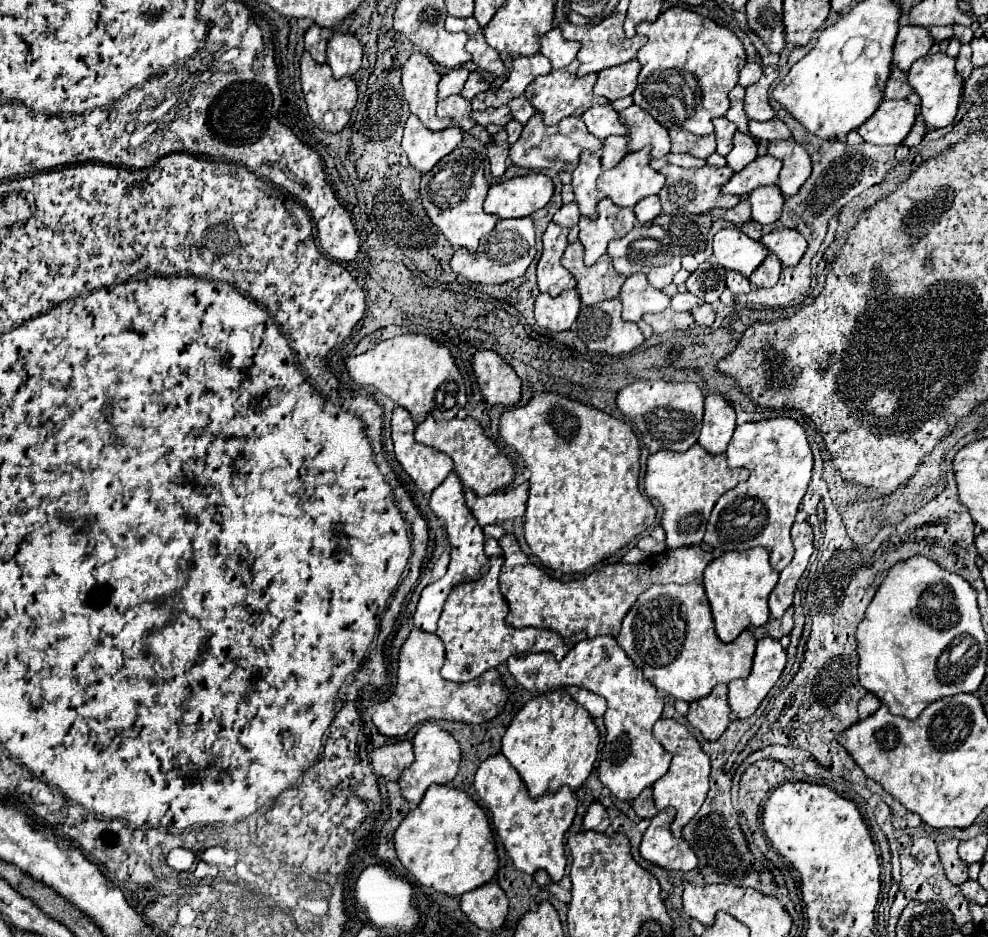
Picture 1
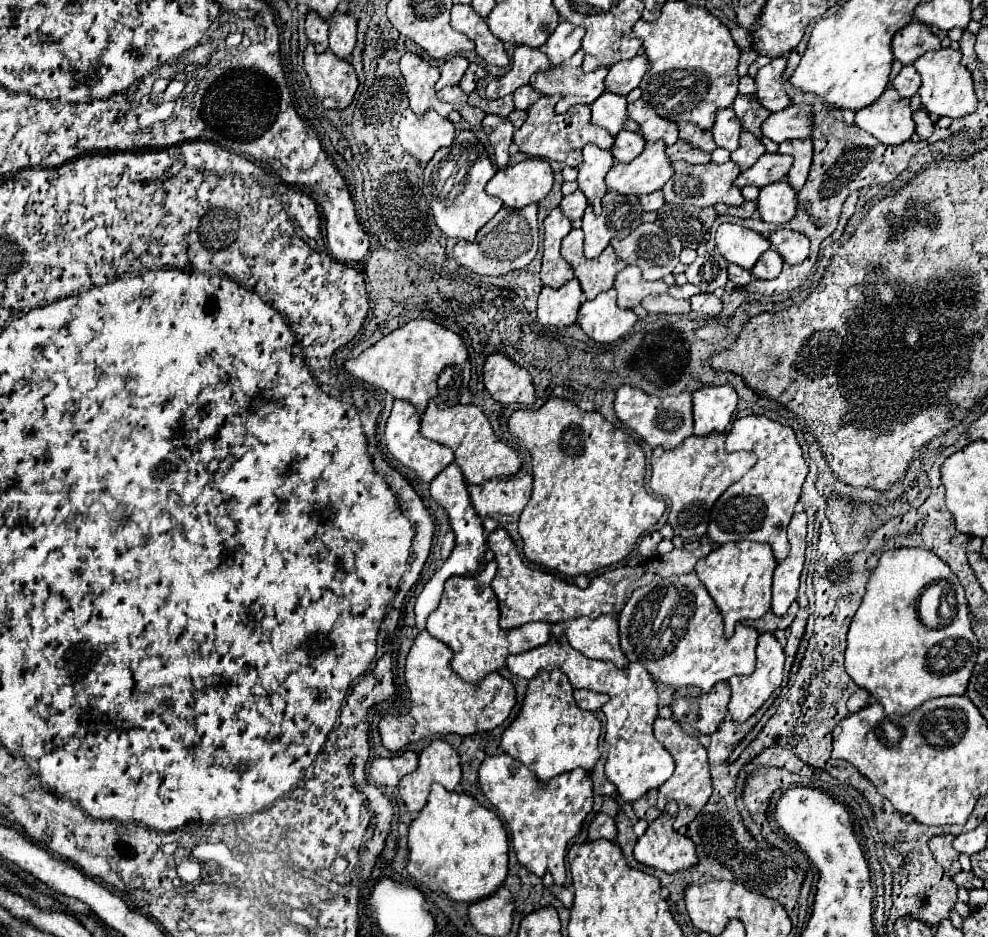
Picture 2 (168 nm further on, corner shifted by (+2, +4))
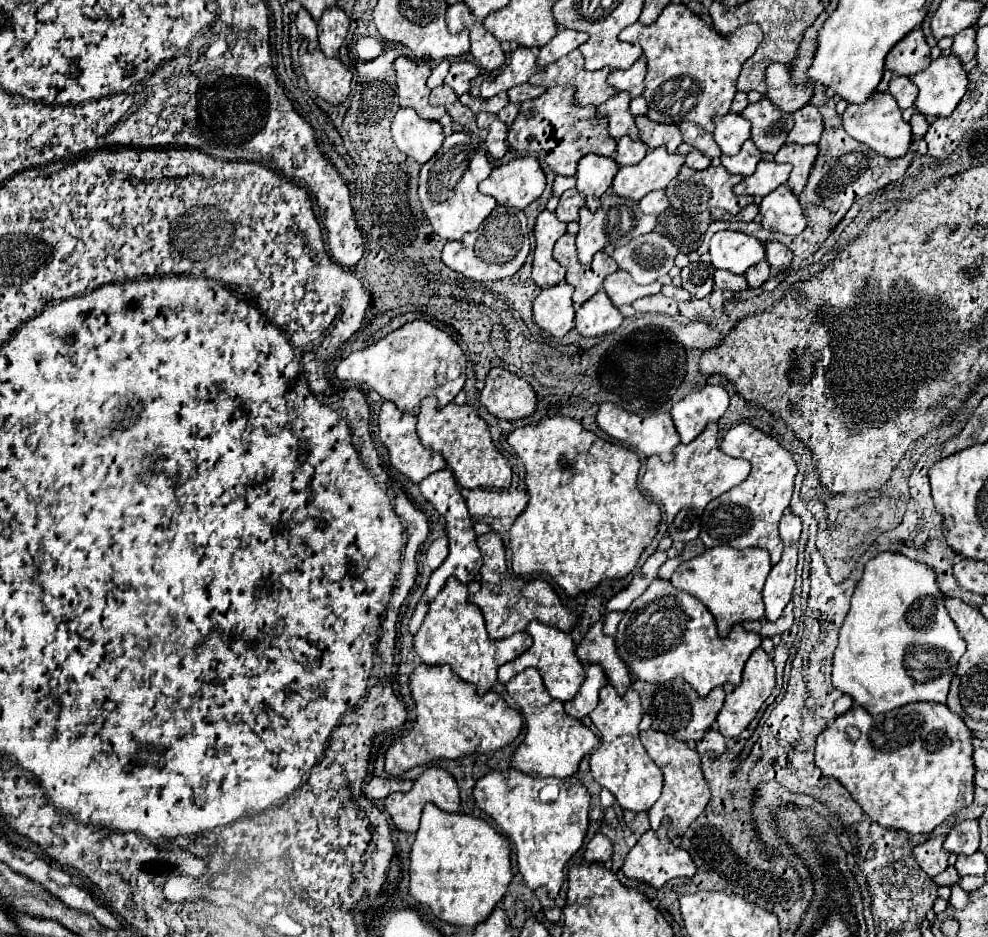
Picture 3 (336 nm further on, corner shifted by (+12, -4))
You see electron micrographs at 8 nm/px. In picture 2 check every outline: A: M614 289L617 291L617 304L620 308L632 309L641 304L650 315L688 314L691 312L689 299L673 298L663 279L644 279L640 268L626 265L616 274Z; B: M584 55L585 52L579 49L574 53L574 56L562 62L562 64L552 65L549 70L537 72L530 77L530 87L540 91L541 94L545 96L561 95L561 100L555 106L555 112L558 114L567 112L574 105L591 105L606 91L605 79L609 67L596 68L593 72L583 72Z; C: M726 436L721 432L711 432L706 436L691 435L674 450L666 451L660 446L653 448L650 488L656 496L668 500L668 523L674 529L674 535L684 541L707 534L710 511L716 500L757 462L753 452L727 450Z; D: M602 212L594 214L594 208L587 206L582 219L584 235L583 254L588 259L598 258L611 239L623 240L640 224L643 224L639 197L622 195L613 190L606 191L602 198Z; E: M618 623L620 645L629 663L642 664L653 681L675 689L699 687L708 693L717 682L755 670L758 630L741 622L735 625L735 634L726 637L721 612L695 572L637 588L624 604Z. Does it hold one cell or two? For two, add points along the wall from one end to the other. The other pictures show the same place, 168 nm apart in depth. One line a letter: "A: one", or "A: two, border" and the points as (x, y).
A: two, border (668, 293), (648, 294), (641, 300), (641, 303)
B: one
C: one
D: one
E: one

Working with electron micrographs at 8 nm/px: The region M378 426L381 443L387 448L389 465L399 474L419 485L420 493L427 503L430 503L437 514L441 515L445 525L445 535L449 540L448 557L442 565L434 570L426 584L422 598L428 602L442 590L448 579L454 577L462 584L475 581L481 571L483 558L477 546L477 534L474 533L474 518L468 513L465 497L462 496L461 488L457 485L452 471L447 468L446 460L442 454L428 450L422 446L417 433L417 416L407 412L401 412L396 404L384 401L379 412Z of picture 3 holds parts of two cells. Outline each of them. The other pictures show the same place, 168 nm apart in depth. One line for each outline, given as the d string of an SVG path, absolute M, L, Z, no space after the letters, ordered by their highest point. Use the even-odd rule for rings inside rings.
M384 401L379 412L378 426L381 443L387 448L389 465L399 474L411 480L413 484L419 485L424 478L447 467L446 460L442 454L428 450L422 446L417 433L417 416L407 412L401 412L396 404Z
M446 467L434 472L434 474L427 476L419 483L419 489L425 501L437 510L437 514L441 515L445 525L444 534L449 540L448 557L437 570L431 573L432 575L428 580L428 584L426 584L424 594L422 594L422 598L431 602L451 577L458 579L462 584L475 581L480 574L483 558L477 546L477 534L474 533L473 524L475 520L468 513L465 497L462 496L461 488L457 485L452 471Z

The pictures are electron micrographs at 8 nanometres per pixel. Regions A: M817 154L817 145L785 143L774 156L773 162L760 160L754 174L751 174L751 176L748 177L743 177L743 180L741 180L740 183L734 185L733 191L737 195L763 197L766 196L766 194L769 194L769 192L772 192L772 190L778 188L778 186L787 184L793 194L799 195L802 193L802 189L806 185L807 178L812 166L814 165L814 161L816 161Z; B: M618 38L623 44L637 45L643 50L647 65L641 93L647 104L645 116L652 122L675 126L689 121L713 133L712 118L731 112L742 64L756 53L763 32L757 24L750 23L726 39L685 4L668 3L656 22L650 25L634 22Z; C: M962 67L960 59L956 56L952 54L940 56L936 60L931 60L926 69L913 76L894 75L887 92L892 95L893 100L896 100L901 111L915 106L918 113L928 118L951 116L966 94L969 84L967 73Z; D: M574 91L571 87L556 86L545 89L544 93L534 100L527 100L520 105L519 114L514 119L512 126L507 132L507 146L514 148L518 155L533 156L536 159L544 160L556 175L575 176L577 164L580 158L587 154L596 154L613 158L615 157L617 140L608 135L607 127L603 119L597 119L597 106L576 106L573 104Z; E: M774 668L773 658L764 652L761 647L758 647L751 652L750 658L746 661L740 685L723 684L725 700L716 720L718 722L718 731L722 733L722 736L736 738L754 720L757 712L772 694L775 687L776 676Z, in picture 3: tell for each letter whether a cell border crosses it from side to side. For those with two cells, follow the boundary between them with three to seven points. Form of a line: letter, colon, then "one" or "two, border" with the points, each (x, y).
A: two, border (774, 161), (786, 162), (791, 166), (787, 183)
B: one
C: two, border (909, 77), (918, 91), (914, 101), (915, 105)
D: one
E: one

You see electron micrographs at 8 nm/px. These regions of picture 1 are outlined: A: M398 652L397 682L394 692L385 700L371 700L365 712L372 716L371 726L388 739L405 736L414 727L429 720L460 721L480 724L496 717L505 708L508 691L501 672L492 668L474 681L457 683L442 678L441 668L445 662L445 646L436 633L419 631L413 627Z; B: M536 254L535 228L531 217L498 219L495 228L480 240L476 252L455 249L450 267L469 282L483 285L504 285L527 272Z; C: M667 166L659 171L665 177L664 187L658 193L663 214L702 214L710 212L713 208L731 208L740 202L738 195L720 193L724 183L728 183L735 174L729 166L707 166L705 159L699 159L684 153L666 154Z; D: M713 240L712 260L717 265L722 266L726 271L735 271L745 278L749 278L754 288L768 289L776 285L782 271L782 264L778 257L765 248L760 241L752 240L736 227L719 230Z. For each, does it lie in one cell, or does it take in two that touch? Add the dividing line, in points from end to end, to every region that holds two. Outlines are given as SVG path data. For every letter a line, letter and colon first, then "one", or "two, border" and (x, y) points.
A: one
B: one
C: two, border (668, 164), (686, 167), (705, 165)
D: two, border (770, 252), (759, 265), (749, 277)

